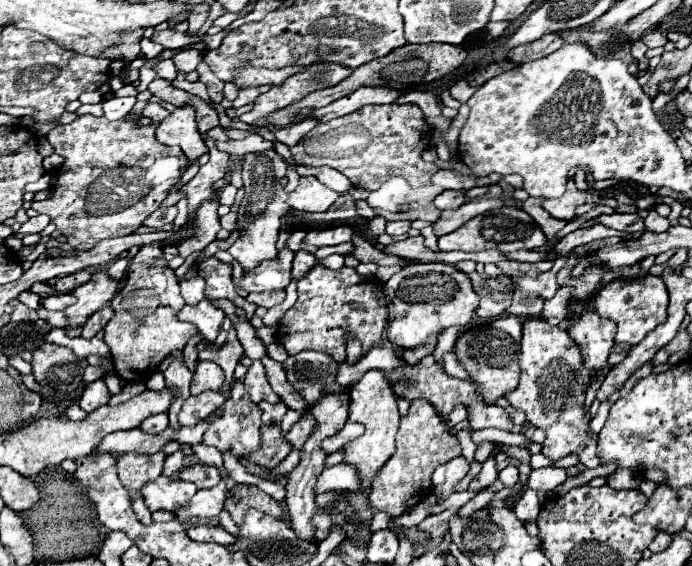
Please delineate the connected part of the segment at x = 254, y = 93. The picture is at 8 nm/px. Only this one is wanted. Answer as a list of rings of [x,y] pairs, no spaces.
[[[250,87],[250,89],[240,89],[238,99],[232,101],[232,107],[244,107],[248,103],[252,103],[260,93],[264,93],[268,87]]]

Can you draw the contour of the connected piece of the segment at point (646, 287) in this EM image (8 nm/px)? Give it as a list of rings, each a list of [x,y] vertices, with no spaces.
[[[650,273],[644,279],[616,279],[614,283],[608,283],[606,287],[602,287],[602,291],[598,291],[598,295],[592,299],[592,307],[600,317],[616,321],[616,343],[638,345],[650,331],[666,321],[668,291],[664,287],[664,281]]]

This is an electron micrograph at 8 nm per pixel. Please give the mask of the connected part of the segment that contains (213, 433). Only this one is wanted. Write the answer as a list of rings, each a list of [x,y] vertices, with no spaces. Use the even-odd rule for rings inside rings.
[[[236,381],[234,387],[232,387],[230,399],[222,407],[218,407],[212,415],[206,417],[208,429],[206,429],[204,437],[202,437],[202,443],[216,447],[220,453],[230,451],[236,457],[242,457],[246,453],[254,453],[262,445],[262,421],[260,421],[260,415],[262,413],[250,401],[250,395],[248,395],[246,387],[240,381]]]

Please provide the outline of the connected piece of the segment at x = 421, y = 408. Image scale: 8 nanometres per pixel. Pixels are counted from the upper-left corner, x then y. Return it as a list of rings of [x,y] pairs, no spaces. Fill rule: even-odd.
[[[414,399],[408,413],[404,417],[400,417],[400,429],[396,433],[396,453],[376,471],[376,475],[372,479],[372,487],[370,487],[370,495],[368,495],[370,505],[378,511],[386,511],[388,515],[400,517],[406,509],[418,505],[420,501],[424,501],[432,493],[430,479],[432,479],[434,469],[438,465],[444,465],[444,463],[452,461],[458,455],[460,455],[460,443],[454,435],[450,435],[450,429],[446,427],[446,423],[438,415],[438,411],[426,399]]]

